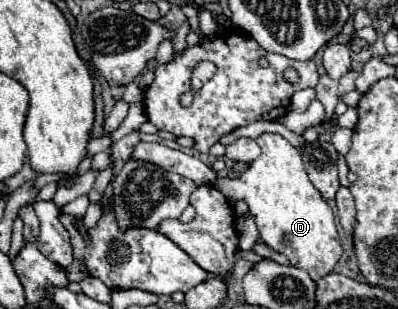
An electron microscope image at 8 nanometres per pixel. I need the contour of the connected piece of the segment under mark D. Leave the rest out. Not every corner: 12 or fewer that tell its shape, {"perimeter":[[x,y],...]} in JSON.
{"perimeter":[[257,139],[237,179],[259,237],[313,281],[341,257],[335,217],[297,147]]}

